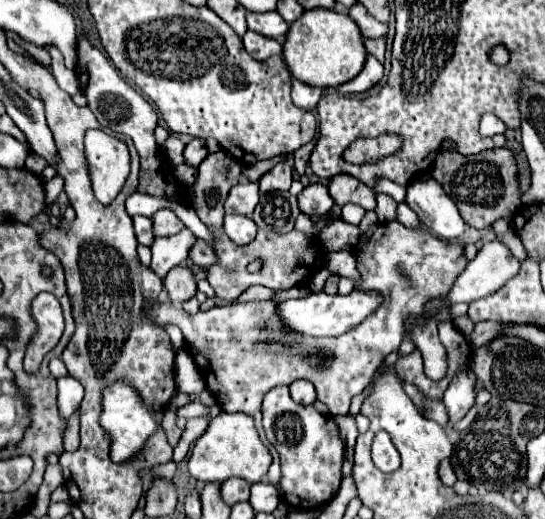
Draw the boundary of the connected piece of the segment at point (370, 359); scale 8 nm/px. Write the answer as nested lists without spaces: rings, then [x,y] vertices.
[[[380,222],[376,232],[366,240],[364,246],[358,246],[356,258],[358,258],[358,272],[360,278],[356,280],[358,290],[378,290],[386,302],[378,306],[366,322],[354,326],[354,330],[348,330],[342,336],[336,338],[302,338],[300,334],[288,334],[282,326],[282,322],[276,316],[276,302],[264,300],[264,302],[234,302],[228,306],[214,306],[208,312],[198,312],[198,314],[186,314],[182,308],[176,308],[172,304],[162,304],[158,302],[156,306],[150,304],[146,308],[146,316],[156,322],[158,326],[166,324],[176,324],[184,332],[184,338],[188,342],[188,352],[196,360],[198,368],[206,374],[208,390],[216,394],[218,404],[226,412],[244,412],[250,414],[256,422],[256,428],[260,430],[260,438],[266,444],[266,448],[272,454],[272,466],[268,470],[268,482],[278,486],[280,482],[280,460],[278,452],[272,448],[272,444],[266,440],[266,434],[262,430],[262,398],[264,394],[274,388],[274,386],[288,386],[290,384],[290,372],[296,372],[296,380],[304,378],[310,380],[316,386],[318,400],[324,402],[330,410],[330,414],[348,414],[350,400],[360,394],[374,378],[376,368],[382,364],[384,356],[390,352],[398,350],[402,344],[402,334],[406,334],[406,318],[414,318],[414,314],[422,314],[422,306],[430,302],[430,298],[446,298],[450,292],[450,286],[454,284],[454,278],[466,268],[466,258],[462,252],[462,244],[452,244],[438,240],[432,236],[428,230],[408,230],[400,222]]]

